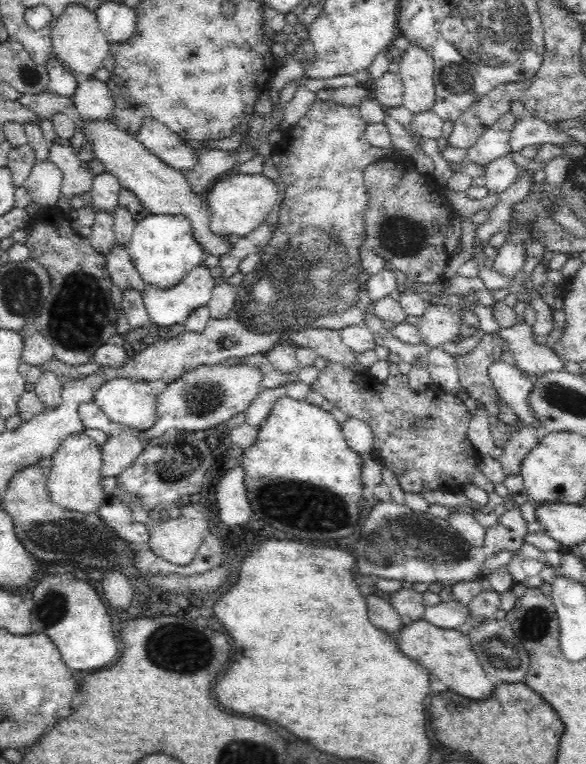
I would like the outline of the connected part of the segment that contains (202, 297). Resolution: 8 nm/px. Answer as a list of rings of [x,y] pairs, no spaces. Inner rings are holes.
[[[200,262],[198,267],[192,268],[192,270],[172,288],[159,289],[158,287],[145,284],[142,296],[149,319],[159,326],[183,324],[195,308],[207,306],[209,303],[212,296],[212,289],[216,286],[214,282],[216,274],[216,270]]]

